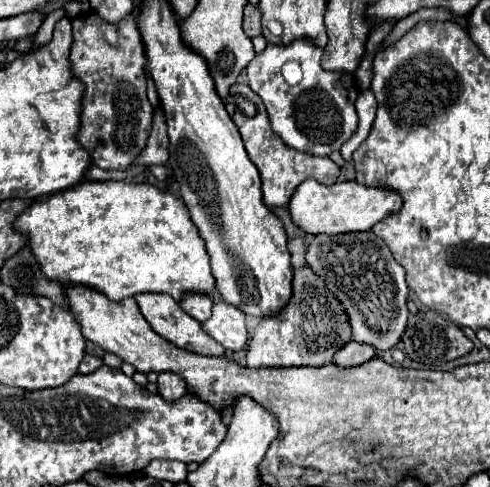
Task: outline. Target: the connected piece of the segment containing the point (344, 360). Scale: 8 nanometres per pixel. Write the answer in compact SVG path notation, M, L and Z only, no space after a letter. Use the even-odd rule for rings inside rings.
M351 340L339 350L339 356L335 356L333 362L337 362L341 368L351 368L351 366L359 366L371 360L373 356L375 356L375 346Z

